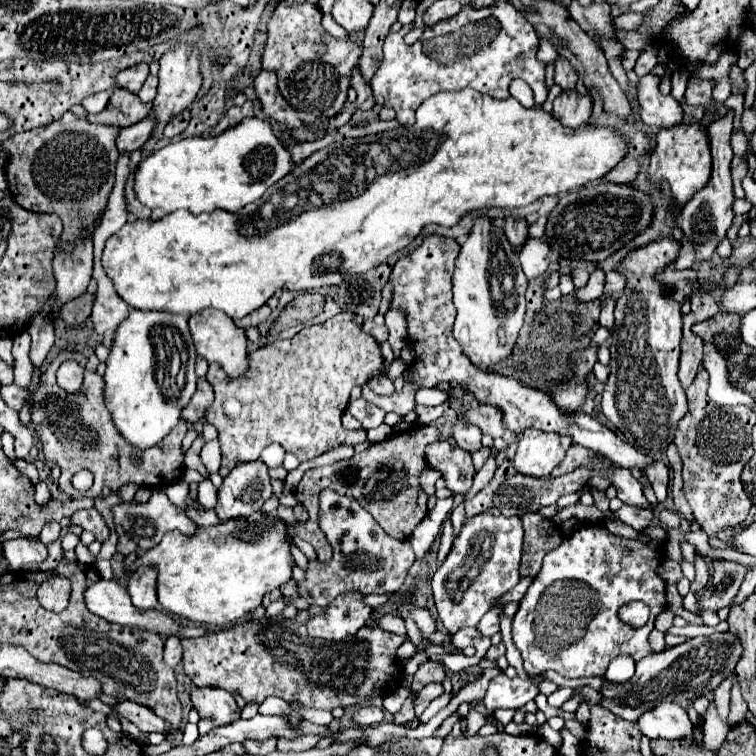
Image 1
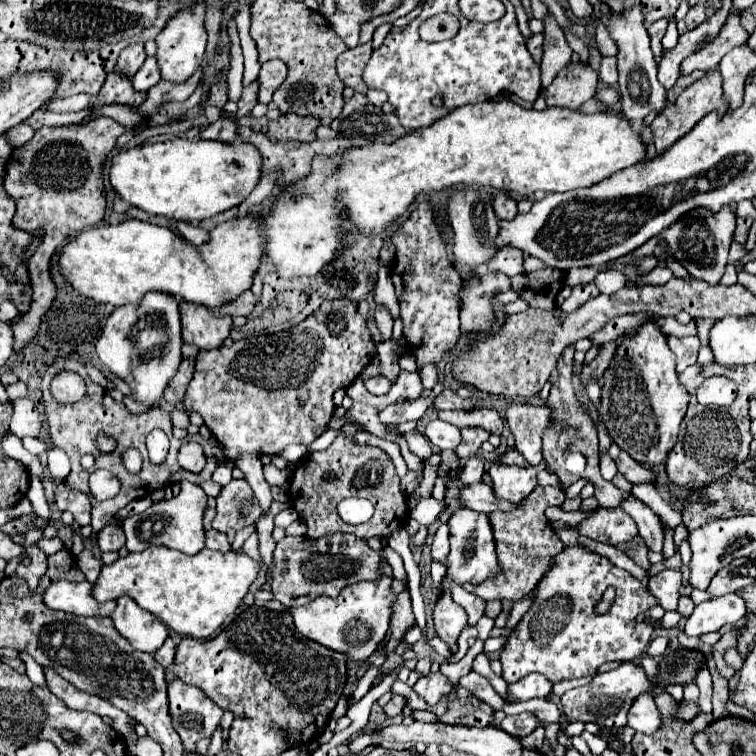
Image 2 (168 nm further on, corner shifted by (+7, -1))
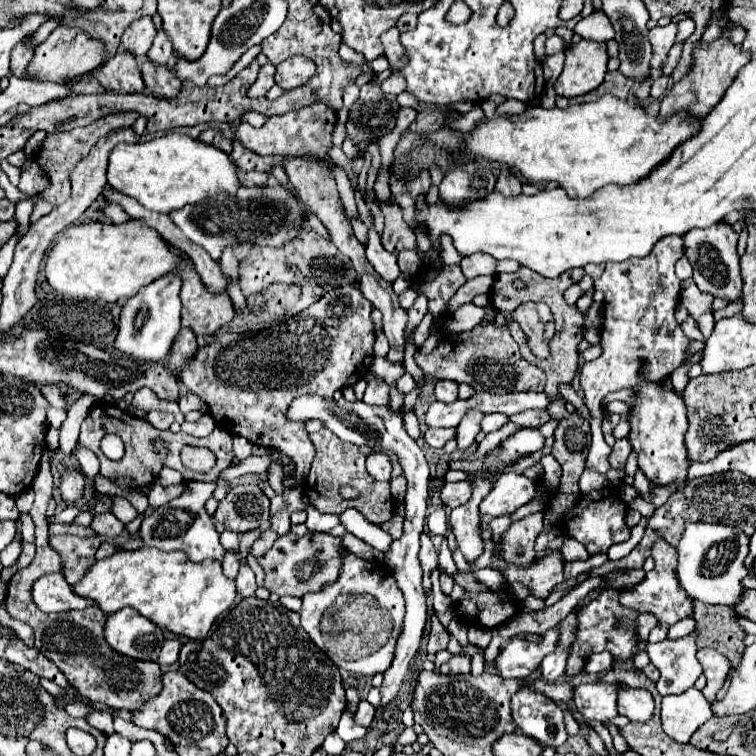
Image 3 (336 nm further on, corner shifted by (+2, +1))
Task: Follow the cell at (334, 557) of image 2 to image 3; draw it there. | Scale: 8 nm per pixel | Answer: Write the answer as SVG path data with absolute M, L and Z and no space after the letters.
M290 531L278 537L272 549L262 559L258 559L258 563L266 571L264 587L280 597L304 597L306 593L318 591L322 589L322 585L330 585L338 579L338 573L342 569L342 551L346 553L342 539L330 533L306 533L304 537L298 537Z

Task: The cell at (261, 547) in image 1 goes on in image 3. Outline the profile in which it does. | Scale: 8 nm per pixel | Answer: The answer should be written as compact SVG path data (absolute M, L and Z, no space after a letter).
M142 547L96 561L86 577L74 585L74 593L94 599L104 613L132 607L158 627L200 641L208 635L218 615L234 607L236 583L222 573L218 561L192 563L182 551L160 553L156 547Z

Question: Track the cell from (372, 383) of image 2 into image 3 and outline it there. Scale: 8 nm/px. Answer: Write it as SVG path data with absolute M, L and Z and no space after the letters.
M370 379L366 393L364 393L364 403L368 405L386 405L388 403L388 385L382 379Z

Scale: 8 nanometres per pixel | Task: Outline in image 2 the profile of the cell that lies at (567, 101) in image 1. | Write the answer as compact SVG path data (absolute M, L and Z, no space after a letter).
M567 63L555 77L555 81L545 89L545 101L549 107L569 107L577 109L581 103L589 101L597 91L599 75L591 65Z

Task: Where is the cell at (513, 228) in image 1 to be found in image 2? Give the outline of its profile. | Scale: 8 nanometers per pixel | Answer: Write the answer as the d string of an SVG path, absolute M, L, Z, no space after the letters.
M499 191L499 193L495 193L493 209L495 209L495 215L499 219L513 219L517 215L517 201L513 195Z

